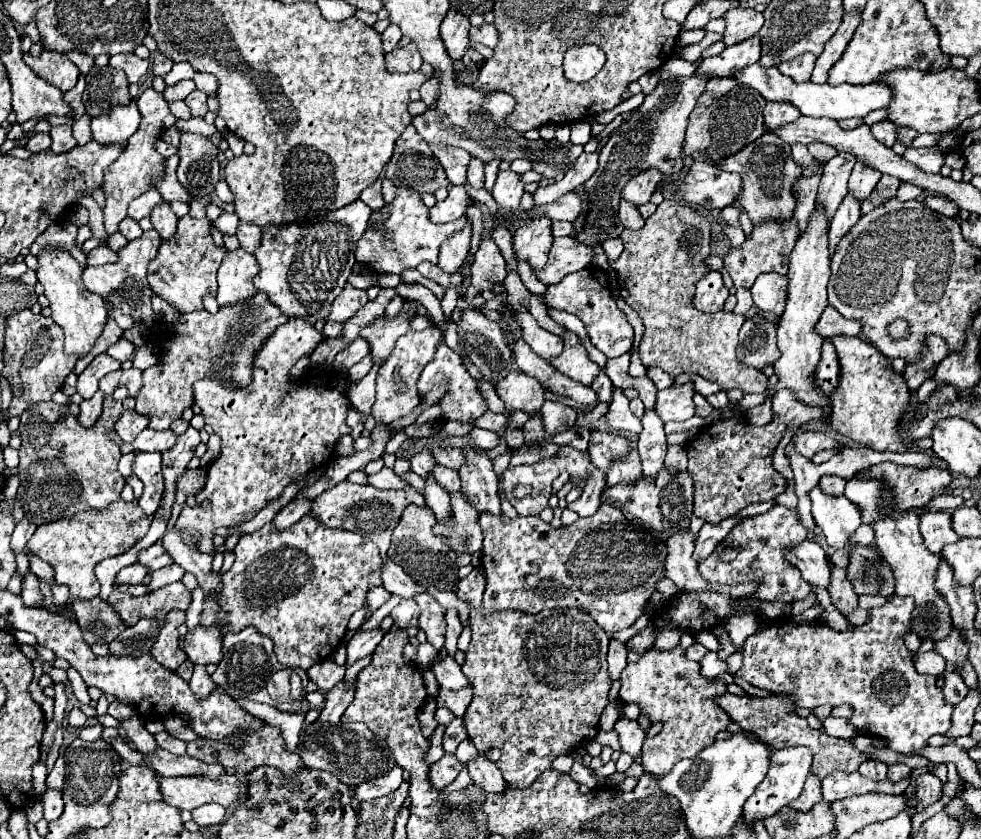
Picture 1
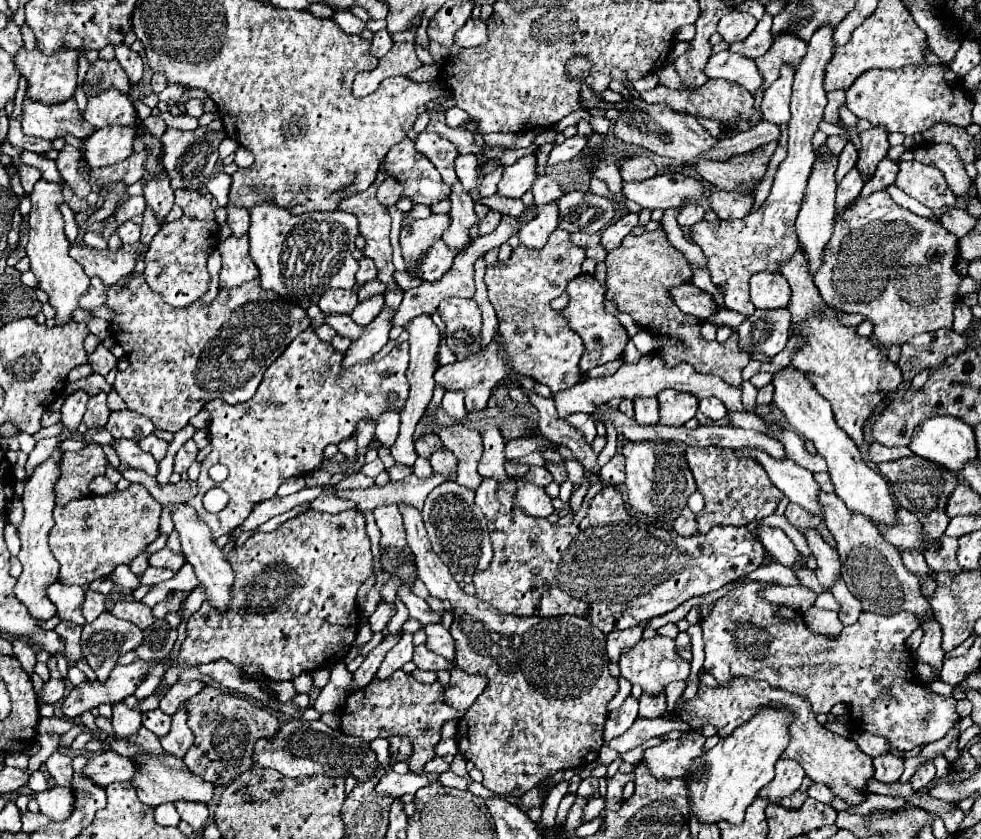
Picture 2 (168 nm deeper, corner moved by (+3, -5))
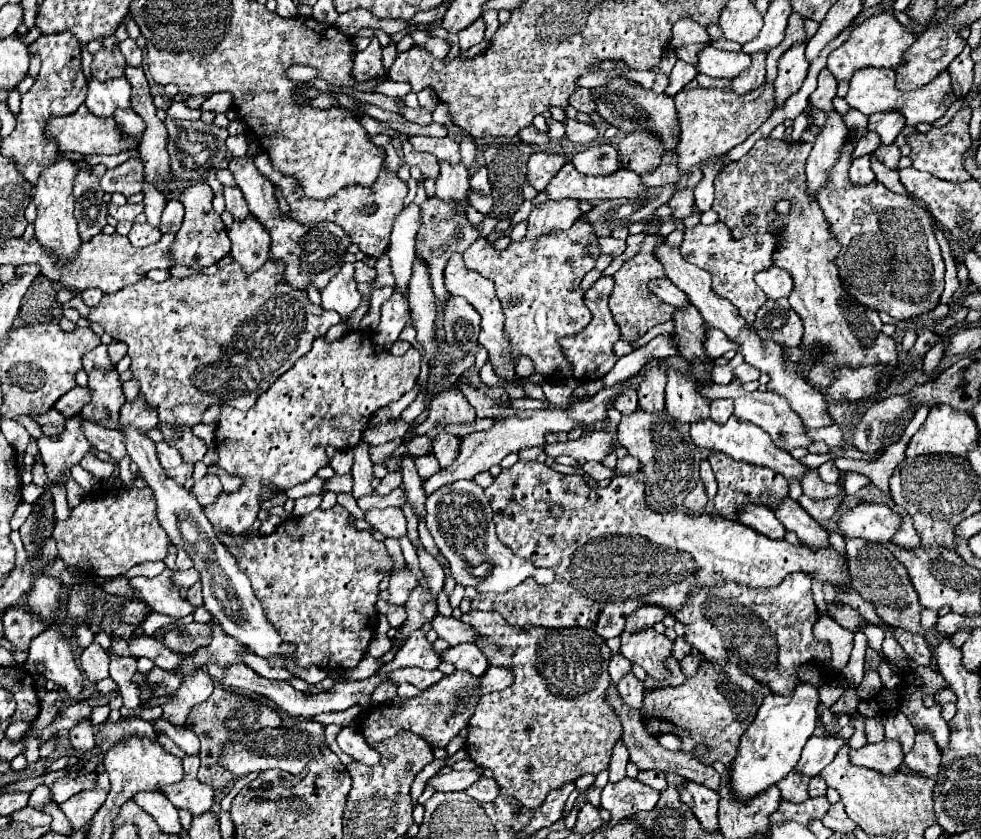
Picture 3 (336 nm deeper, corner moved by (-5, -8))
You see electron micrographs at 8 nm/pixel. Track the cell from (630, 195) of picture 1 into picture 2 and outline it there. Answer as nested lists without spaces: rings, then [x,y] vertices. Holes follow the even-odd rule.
[[[630,156],[620,166],[620,174],[624,180],[644,180],[644,178],[656,176],[656,172],[658,172],[656,164],[644,156]]]

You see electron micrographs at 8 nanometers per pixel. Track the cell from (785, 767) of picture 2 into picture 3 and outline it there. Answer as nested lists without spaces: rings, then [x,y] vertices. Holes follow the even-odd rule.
[[[812,735],[804,745],[802,757],[796,763],[796,771],[800,771],[800,775],[806,775],[806,777],[816,777],[834,759],[842,743],[844,739],[838,739],[838,737]]]

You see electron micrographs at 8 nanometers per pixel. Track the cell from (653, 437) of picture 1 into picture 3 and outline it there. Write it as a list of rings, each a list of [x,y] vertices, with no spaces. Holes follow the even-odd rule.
[[[652,367],[646,373],[646,381],[638,387],[640,409],[648,413],[664,411],[664,387],[666,387],[666,373],[660,367]]]

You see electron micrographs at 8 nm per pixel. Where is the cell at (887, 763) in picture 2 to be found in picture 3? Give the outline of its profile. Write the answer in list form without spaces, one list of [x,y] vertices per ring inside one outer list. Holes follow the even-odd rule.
[[[880,741],[862,749],[852,749],[850,759],[856,765],[876,769],[884,775],[894,775],[902,765],[904,753],[898,741]]]

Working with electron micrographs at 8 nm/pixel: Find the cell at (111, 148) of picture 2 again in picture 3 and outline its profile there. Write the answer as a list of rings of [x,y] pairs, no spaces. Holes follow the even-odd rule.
[[[126,109],[126,111],[116,111],[114,113],[114,119],[116,119],[116,125],[120,129],[120,133],[124,137],[132,137],[136,141],[142,139],[144,135],[144,121],[132,111],[132,109]]]

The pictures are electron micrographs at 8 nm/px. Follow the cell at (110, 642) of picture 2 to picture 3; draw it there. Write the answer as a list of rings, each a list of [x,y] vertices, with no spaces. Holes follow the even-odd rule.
[[[132,635],[128,639],[116,637],[116,639],[112,639],[110,651],[114,655],[148,657],[162,669],[174,669],[182,659],[182,655],[168,651],[168,647],[164,647],[156,637],[150,637],[150,635]]]

